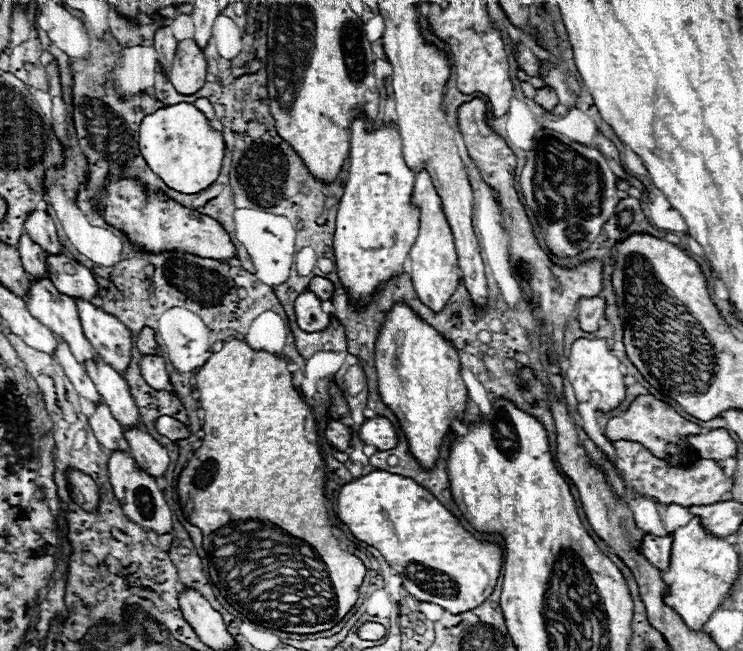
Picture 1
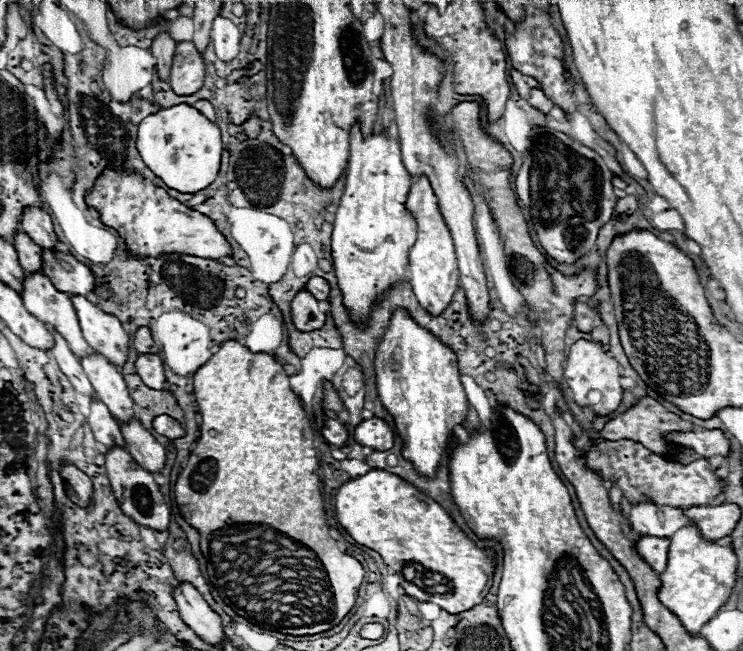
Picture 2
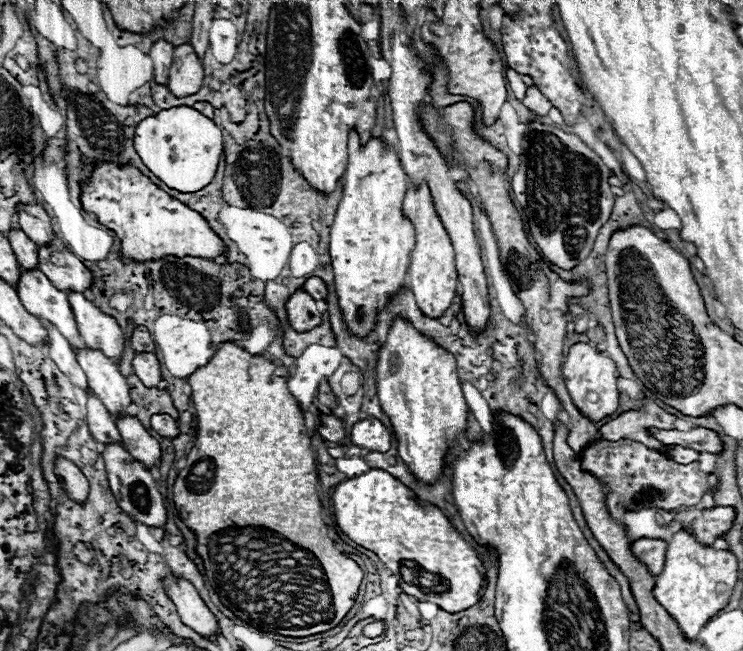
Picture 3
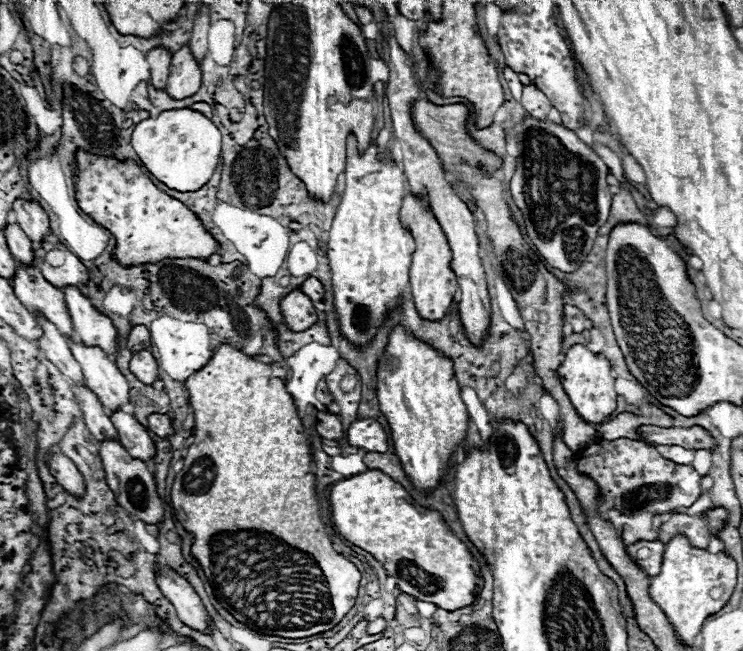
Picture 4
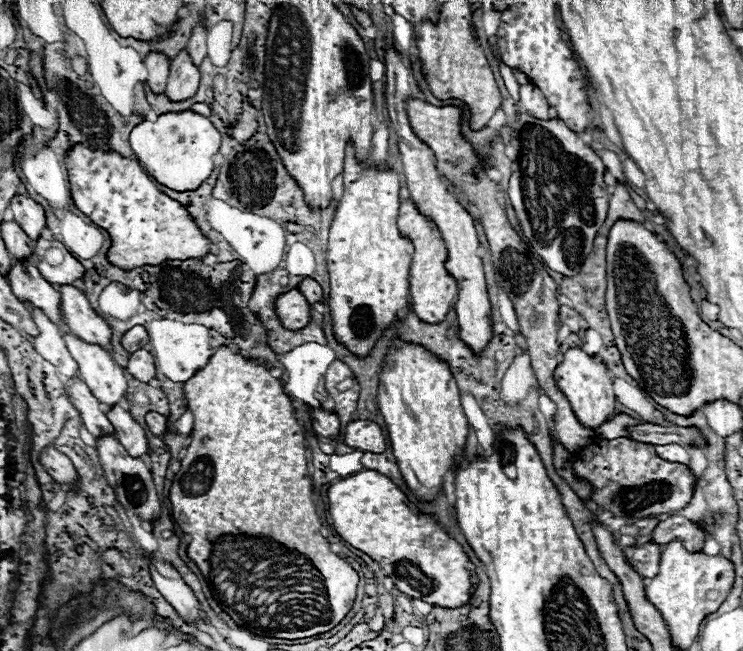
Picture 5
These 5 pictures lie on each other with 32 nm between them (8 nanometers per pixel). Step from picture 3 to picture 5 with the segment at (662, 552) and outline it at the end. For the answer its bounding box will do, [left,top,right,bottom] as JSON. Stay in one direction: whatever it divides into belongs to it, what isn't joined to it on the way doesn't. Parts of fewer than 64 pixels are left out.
[624,542,662,578]

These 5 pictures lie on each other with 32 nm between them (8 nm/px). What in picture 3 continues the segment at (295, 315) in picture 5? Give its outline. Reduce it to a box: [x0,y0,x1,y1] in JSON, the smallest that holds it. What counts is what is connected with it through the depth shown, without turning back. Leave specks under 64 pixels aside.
[286,290,322,332]

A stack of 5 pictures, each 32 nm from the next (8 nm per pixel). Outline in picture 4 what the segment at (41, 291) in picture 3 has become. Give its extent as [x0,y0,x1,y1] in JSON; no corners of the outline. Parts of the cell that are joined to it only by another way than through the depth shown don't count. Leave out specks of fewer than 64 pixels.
[12,266,76,338]

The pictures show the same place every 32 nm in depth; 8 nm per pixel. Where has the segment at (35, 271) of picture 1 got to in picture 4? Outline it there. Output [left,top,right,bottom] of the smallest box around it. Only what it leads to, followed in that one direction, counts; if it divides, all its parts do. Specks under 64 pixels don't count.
[4,224,34,266]

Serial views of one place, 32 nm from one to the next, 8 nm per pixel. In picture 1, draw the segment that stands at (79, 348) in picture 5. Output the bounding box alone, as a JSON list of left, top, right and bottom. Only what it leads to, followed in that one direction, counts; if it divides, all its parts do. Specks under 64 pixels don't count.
[86,358,142,428]

